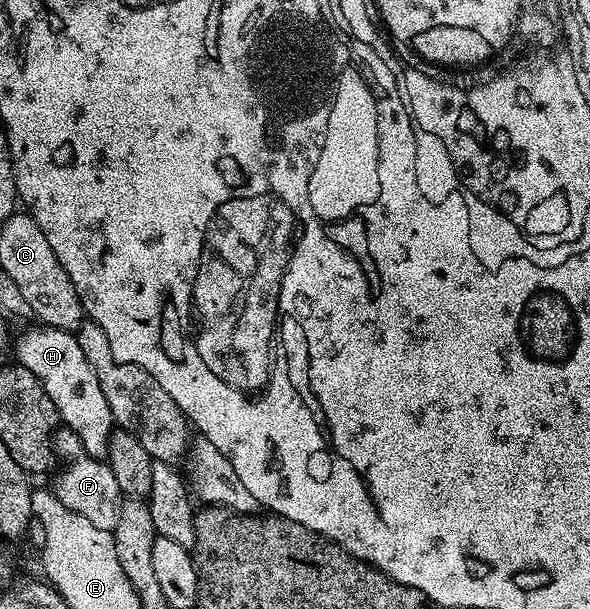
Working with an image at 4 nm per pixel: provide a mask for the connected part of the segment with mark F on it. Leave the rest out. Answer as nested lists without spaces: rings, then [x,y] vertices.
[[[69,428],[57,429],[54,435],[54,445],[57,455],[64,458],[68,463],[64,466],[64,471],[56,478],[54,493],[66,508],[86,516],[94,528],[102,528],[109,532],[115,531],[118,524],[118,518],[122,516],[122,504],[126,497],[123,490],[118,488],[118,480],[114,476],[111,466],[107,461],[99,458],[93,458],[87,450],[84,449],[80,438],[75,431]]]

